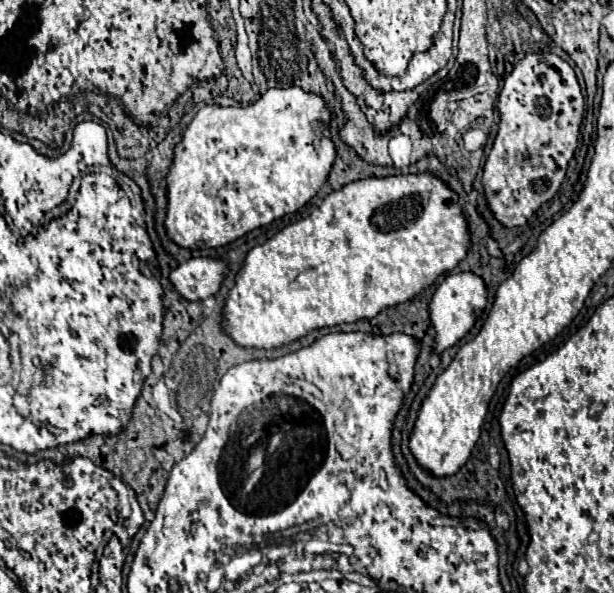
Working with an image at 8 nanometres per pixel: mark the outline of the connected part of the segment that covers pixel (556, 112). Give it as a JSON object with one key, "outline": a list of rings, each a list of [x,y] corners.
{"outline":[[[543,52],[525,54],[525,58],[515,64],[513,72],[505,78],[503,90],[499,94],[499,132],[483,168],[485,196],[501,224],[509,228],[523,226],[541,208],[541,204],[549,202],[557,194],[565,178],[567,164],[577,150],[583,112],[585,100],[581,94],[581,86],[577,82],[575,70],[565,60],[561,60],[553,52]]]}

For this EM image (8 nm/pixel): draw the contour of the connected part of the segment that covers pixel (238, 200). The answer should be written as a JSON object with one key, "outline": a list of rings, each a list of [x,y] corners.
{"outline":[[[299,86],[269,88],[255,104],[245,108],[225,108],[217,104],[203,106],[185,130],[183,140],[177,144],[167,176],[169,210],[165,228],[169,238],[189,250],[217,248],[273,222],[275,218],[303,208],[327,182],[337,156],[329,132],[331,118],[333,112],[325,100]]]}

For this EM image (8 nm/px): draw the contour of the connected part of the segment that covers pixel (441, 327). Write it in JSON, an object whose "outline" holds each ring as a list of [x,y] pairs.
{"outline":[[[457,272],[449,274],[443,284],[435,290],[433,300],[429,304],[431,324],[435,328],[435,350],[443,352],[459,342],[477,322],[487,306],[487,286],[485,280],[473,272]]]}

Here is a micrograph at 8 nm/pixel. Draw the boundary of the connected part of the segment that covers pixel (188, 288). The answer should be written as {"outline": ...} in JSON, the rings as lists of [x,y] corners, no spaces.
{"outline":[[[191,258],[171,272],[171,282],[185,300],[195,302],[217,294],[227,272],[227,262],[219,258]]]}

